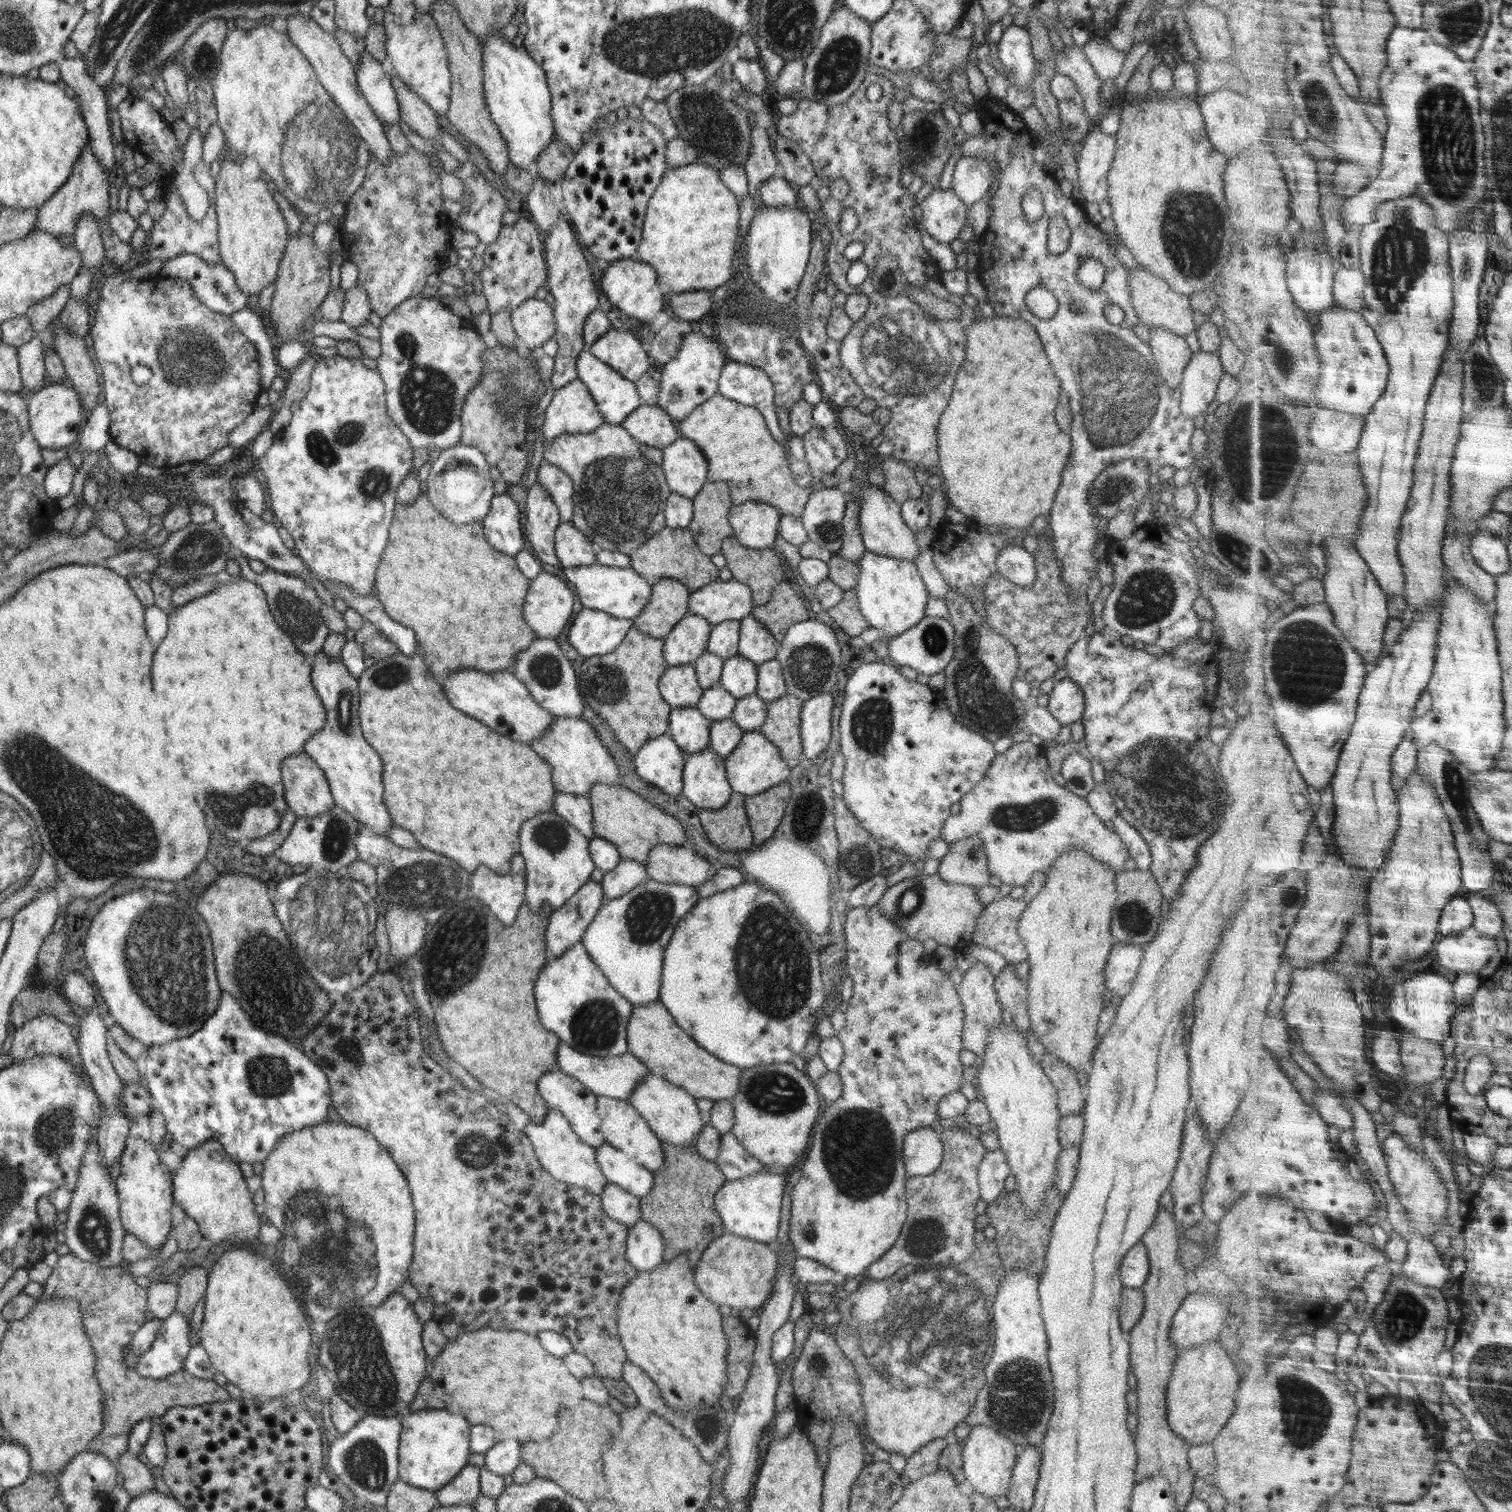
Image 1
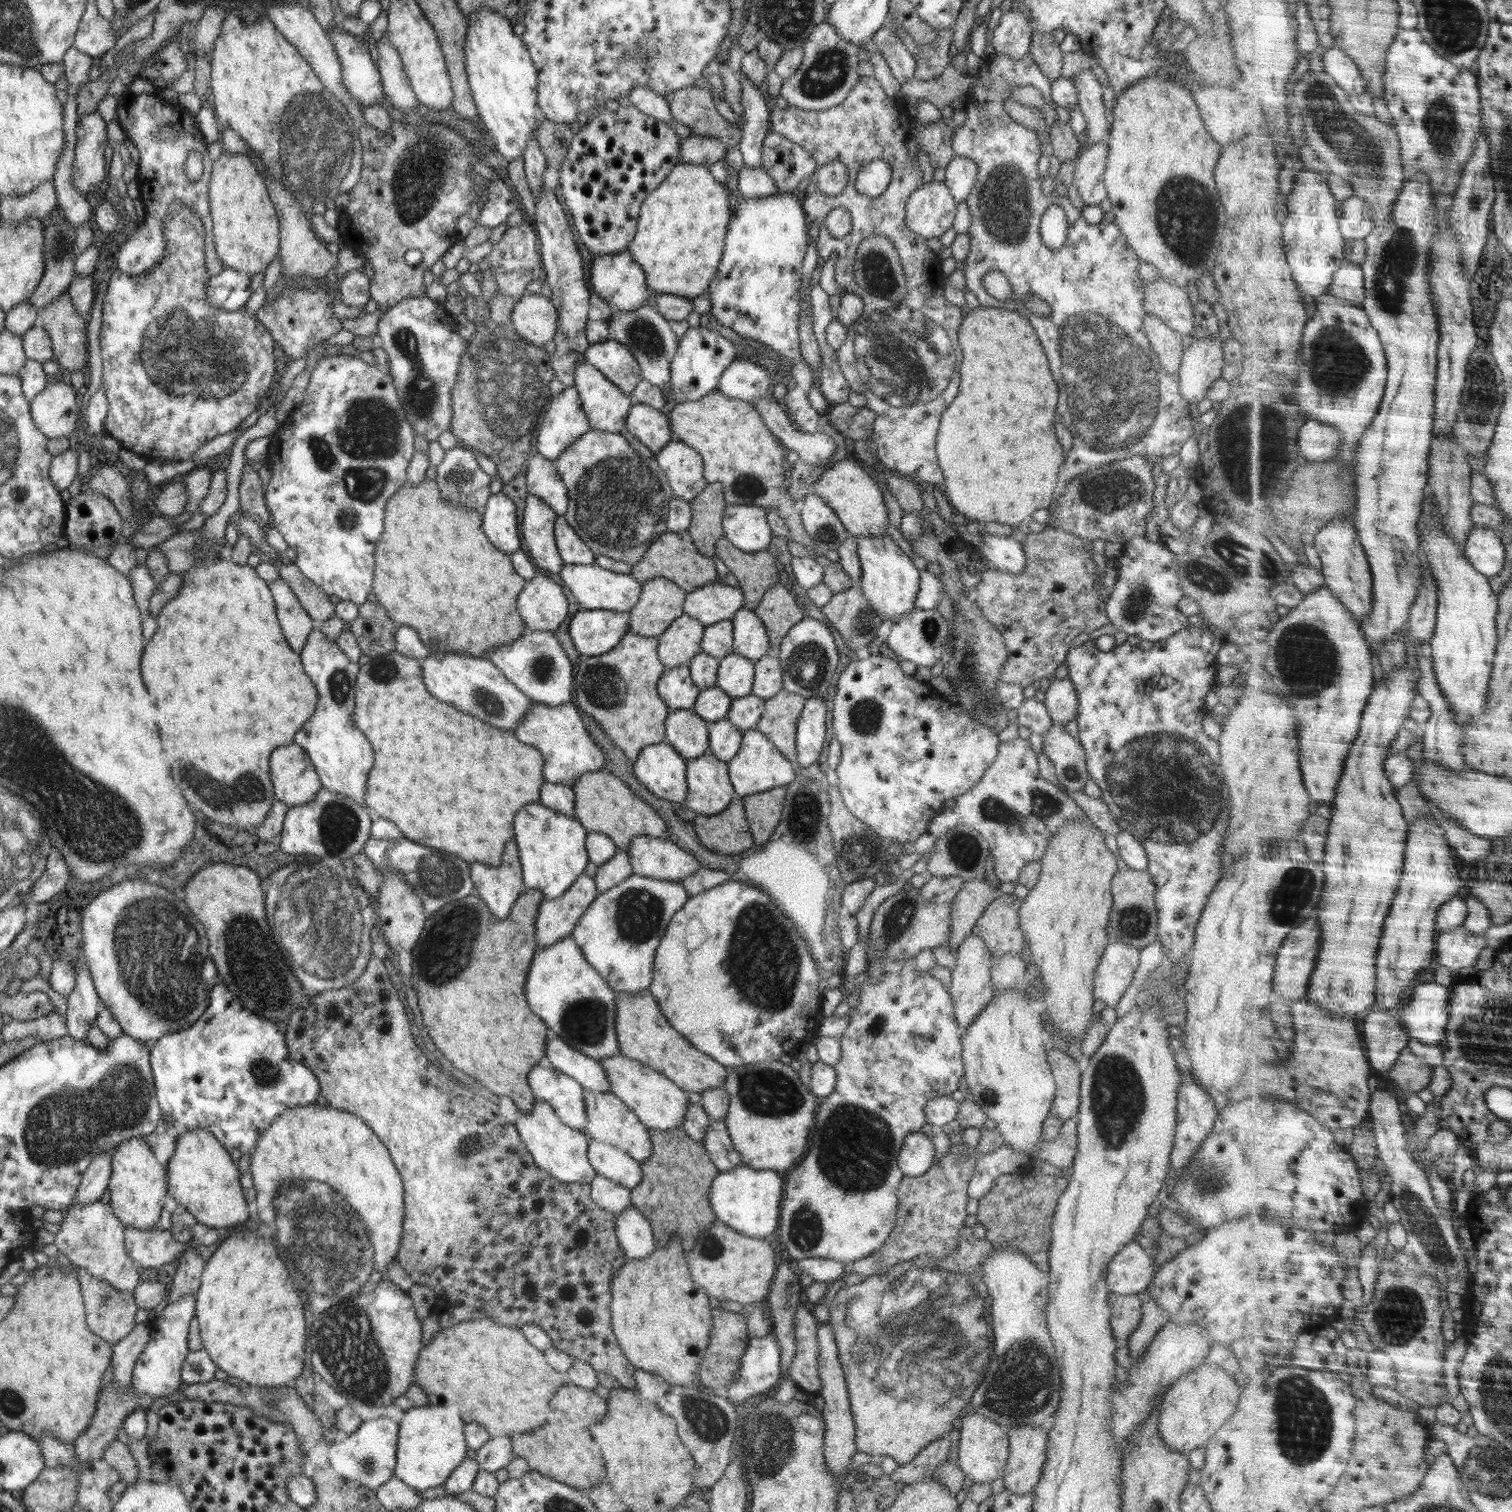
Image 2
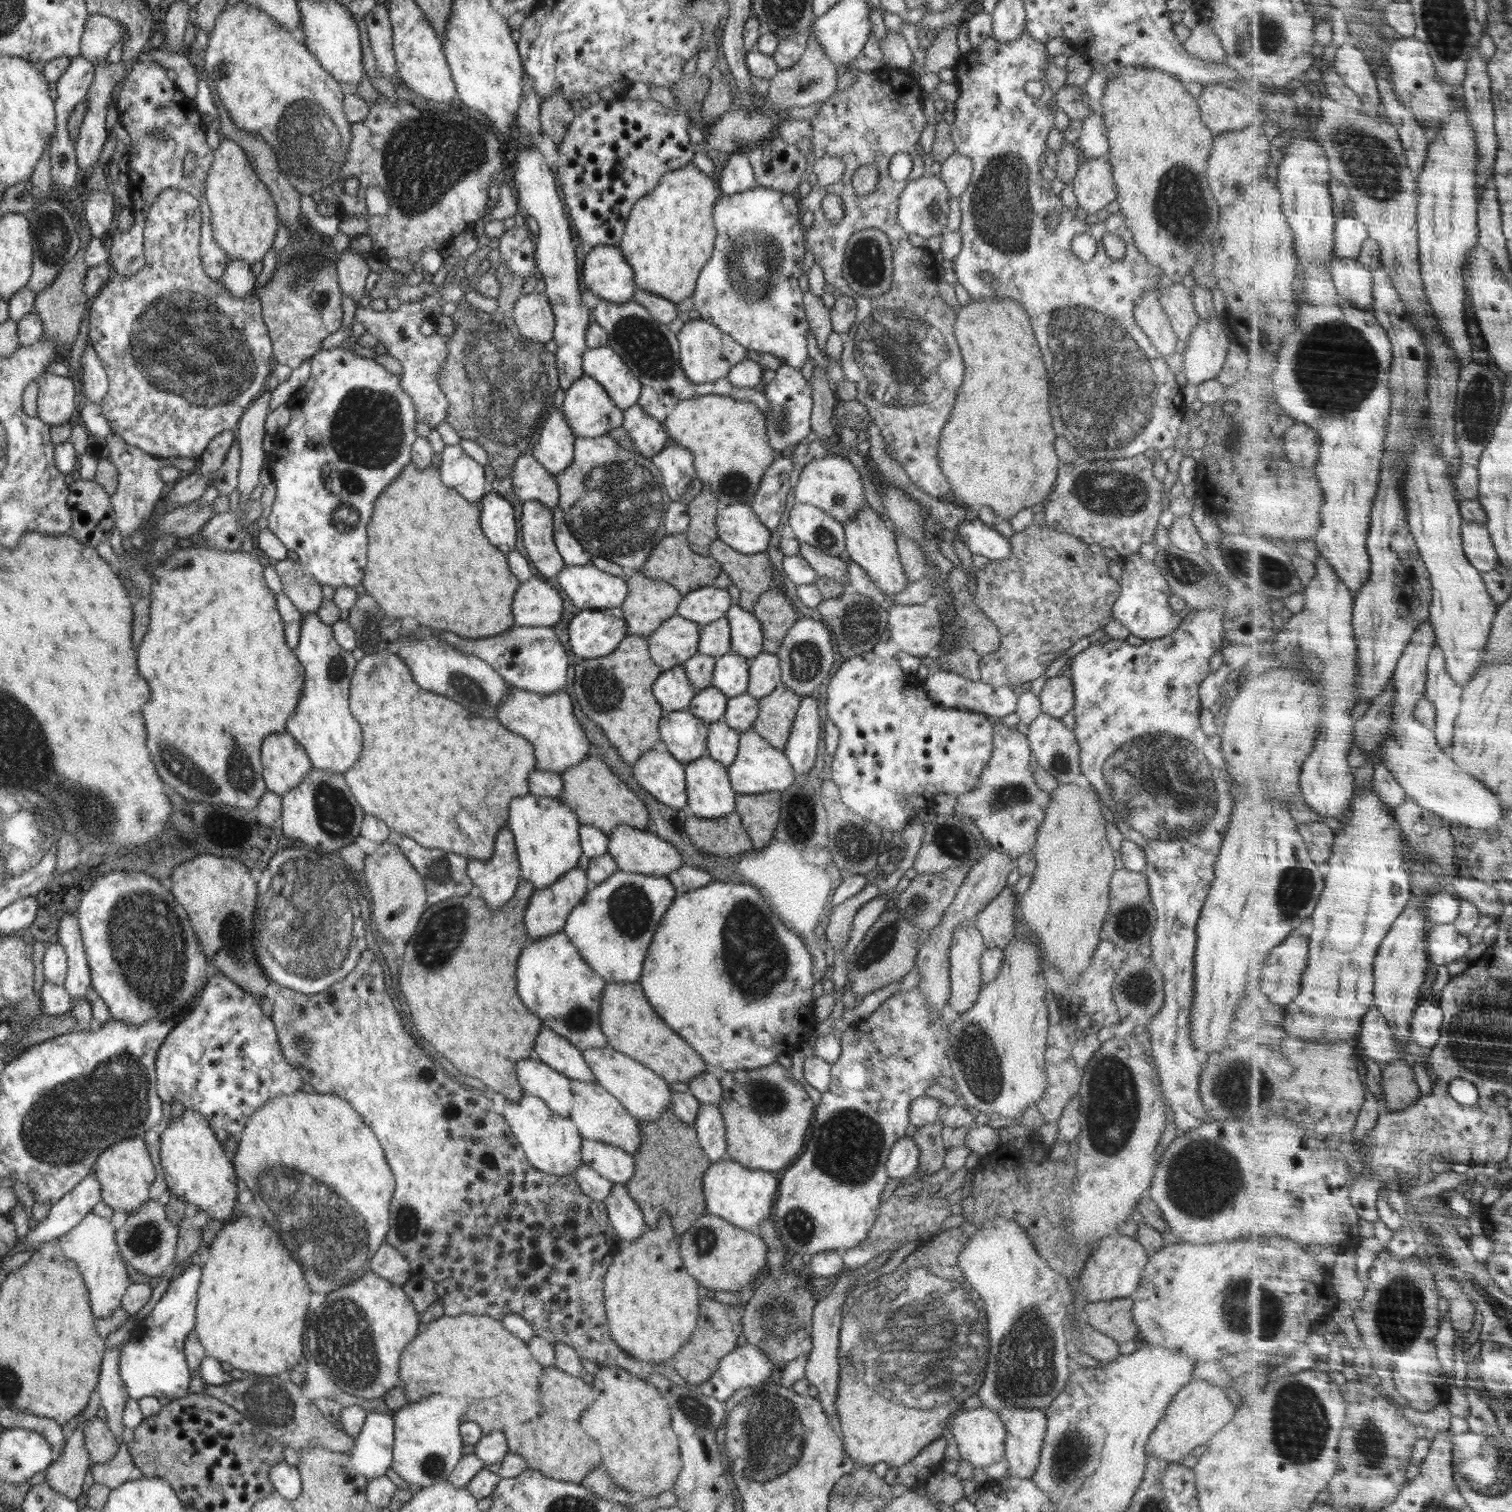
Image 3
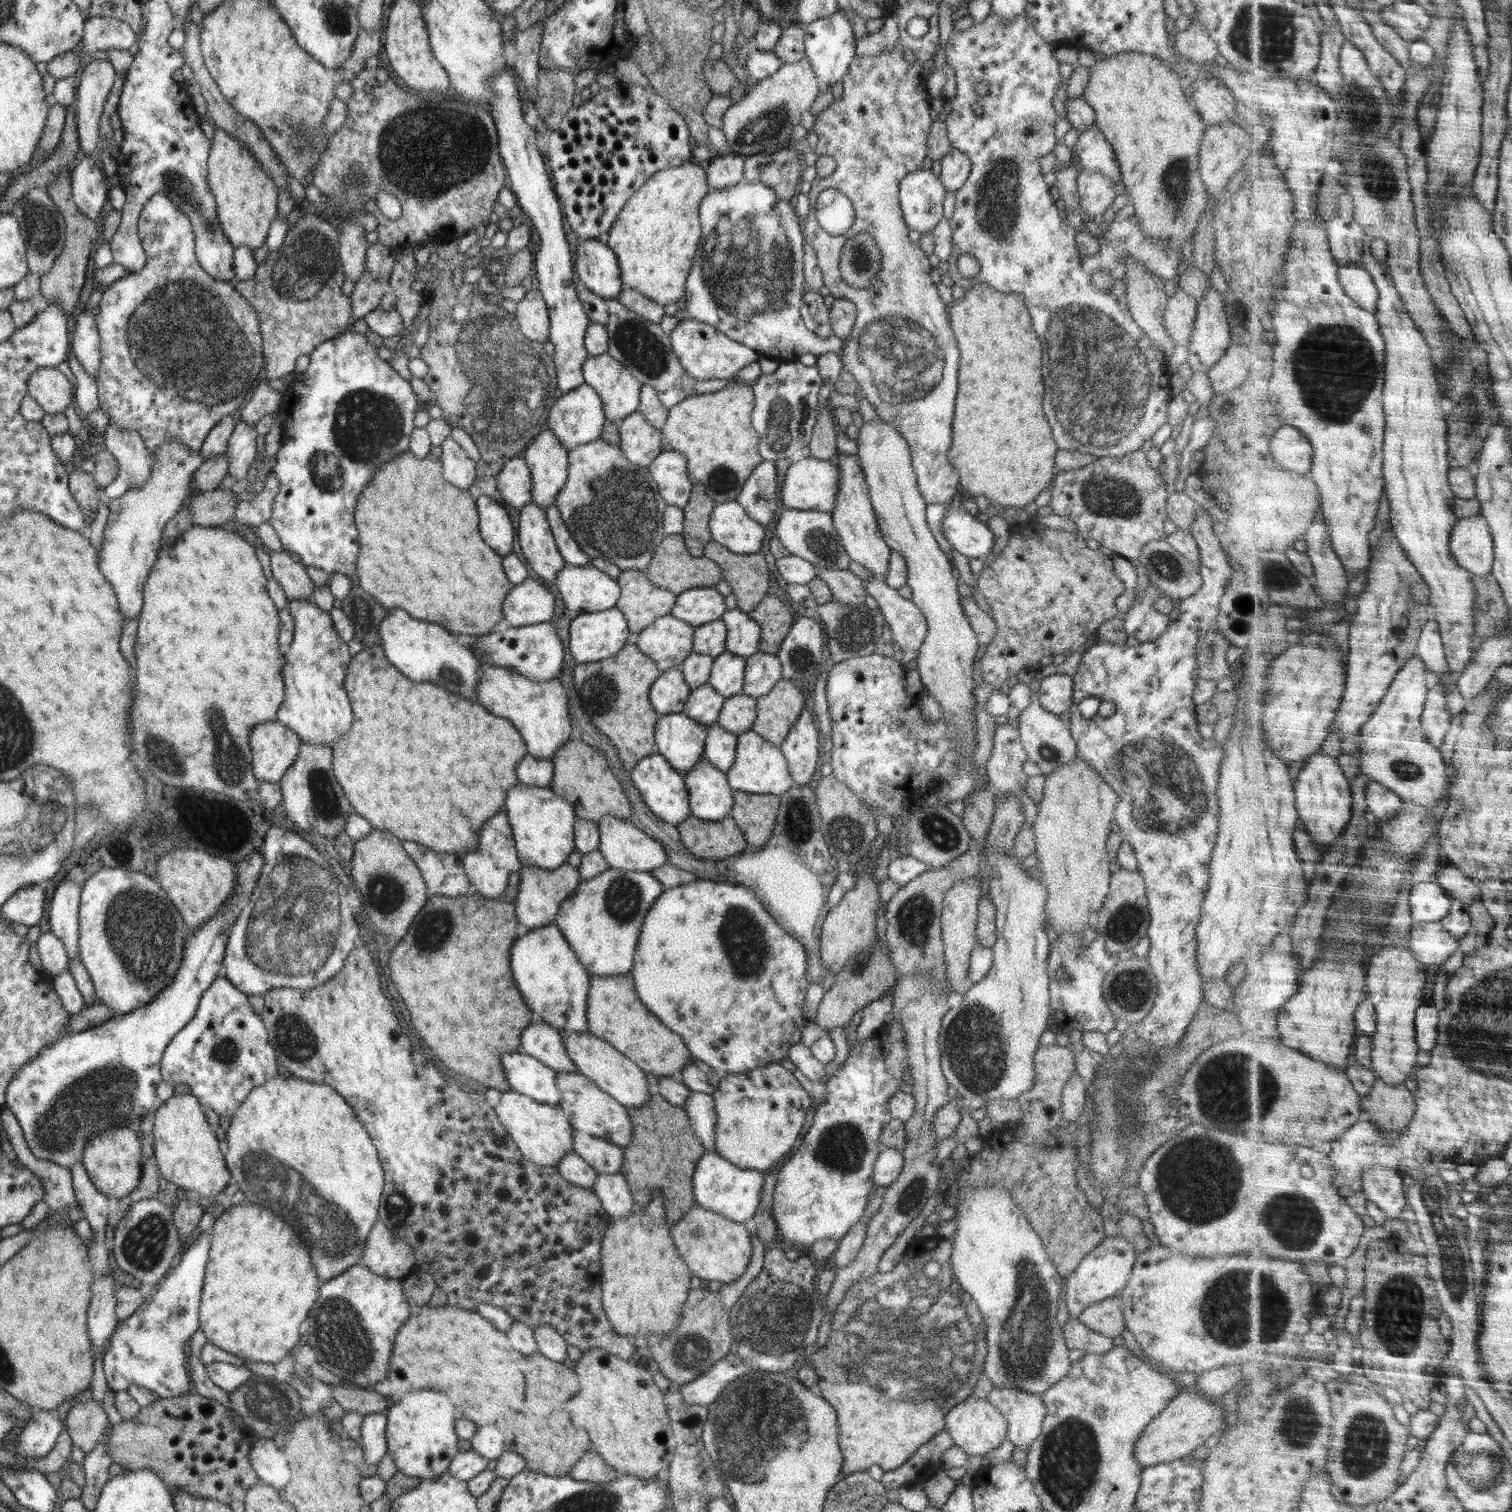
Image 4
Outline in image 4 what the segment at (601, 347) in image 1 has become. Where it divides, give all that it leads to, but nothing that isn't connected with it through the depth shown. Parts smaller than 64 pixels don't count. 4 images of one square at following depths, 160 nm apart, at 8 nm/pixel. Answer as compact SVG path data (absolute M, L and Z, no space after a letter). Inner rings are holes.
M608 352L596 356L587 355L582 372L585 383L591 386L600 396L604 405L606 420L619 425L626 416L637 412L640 405L641 382L632 376L632 373Z

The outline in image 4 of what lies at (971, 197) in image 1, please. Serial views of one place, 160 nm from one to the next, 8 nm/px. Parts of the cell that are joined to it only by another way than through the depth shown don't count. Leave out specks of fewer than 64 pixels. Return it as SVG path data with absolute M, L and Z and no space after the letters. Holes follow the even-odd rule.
M953 148L940 160L942 168L939 179L941 183L946 190L959 191L964 186L971 171L971 160L968 155Z

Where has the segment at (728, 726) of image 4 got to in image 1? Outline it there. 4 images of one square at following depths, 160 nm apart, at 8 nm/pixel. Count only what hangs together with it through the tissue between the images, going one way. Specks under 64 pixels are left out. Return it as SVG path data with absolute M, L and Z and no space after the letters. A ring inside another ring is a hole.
M756 693L737 699L730 718L743 732L758 731L767 717L767 705Z

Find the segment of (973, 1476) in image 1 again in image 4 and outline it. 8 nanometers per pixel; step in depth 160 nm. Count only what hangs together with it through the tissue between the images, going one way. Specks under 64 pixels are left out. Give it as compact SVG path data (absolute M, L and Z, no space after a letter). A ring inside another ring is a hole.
M969 1397L962 1403L955 1404L945 1417L945 1430L950 1434L954 1444L969 1455L986 1456L988 1452L998 1449L1007 1436L1008 1424L1003 1414L986 1399Z

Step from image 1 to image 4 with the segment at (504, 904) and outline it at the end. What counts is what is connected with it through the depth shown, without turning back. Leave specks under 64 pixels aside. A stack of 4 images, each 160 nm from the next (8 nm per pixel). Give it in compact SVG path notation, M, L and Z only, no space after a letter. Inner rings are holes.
M505 810L486 820L484 828L479 832L478 844L475 851L462 855L466 877L480 895L492 899L499 898L508 890L511 872L518 873L523 867L517 855L512 827Z

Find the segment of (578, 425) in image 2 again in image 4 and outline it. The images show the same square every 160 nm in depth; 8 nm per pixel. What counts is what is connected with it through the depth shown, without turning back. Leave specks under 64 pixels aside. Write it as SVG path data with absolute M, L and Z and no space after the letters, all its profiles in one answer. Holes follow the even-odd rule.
M545 429L520 452L532 475L531 502L547 508L568 480L568 450Z

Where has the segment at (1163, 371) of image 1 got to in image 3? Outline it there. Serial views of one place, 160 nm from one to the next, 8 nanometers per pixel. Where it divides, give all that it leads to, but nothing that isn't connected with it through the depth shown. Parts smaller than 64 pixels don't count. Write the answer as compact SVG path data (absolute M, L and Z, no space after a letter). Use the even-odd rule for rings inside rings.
M1156 290L1139 298L1133 310L1134 318L1156 350L1164 357L1176 352L1177 334L1171 327L1169 316L1164 312Z

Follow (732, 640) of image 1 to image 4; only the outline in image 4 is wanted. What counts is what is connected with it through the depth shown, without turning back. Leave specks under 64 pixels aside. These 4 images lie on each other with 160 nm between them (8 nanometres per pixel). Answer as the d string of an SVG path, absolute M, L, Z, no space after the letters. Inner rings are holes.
M720 618L695 627L693 632L693 651L708 656L718 656L725 650L727 628Z

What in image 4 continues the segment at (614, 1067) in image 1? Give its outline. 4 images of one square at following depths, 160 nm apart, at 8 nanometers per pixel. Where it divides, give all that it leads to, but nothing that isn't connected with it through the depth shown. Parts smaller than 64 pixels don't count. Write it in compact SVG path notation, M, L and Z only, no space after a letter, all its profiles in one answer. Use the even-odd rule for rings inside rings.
M533 1012L530 1026L522 1032L521 1046L517 1052L533 1056L556 1073L577 1072L576 1065L564 1048L559 1030L544 1022L536 1012Z

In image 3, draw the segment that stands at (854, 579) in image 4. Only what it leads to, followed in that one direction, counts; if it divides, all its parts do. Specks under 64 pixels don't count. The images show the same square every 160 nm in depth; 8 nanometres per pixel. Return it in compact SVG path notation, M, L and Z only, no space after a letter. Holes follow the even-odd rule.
M800 543L799 555L817 572L819 577L826 577L849 586L847 579L847 562L843 557L824 554L818 548Z

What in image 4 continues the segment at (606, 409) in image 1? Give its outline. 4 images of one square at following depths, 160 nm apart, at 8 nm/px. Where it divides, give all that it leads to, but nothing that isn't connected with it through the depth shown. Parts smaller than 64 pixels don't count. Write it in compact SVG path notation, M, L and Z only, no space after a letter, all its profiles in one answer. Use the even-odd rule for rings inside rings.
M586 383L581 384L570 392L562 393L562 396L555 401L555 404L548 412L547 429L552 431L556 439L568 451L581 444L600 439L602 430L604 430L604 424L607 422L600 396Z

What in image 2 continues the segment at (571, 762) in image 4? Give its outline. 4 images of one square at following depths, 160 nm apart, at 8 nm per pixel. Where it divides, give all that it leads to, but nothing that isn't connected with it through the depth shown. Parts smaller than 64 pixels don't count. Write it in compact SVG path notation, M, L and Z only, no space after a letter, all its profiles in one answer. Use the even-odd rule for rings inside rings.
M602 768L596 772L584 773L572 787L575 794L574 817L577 821L587 831L608 836L620 850L627 852L635 836L668 838L666 822L660 815L611 772Z

